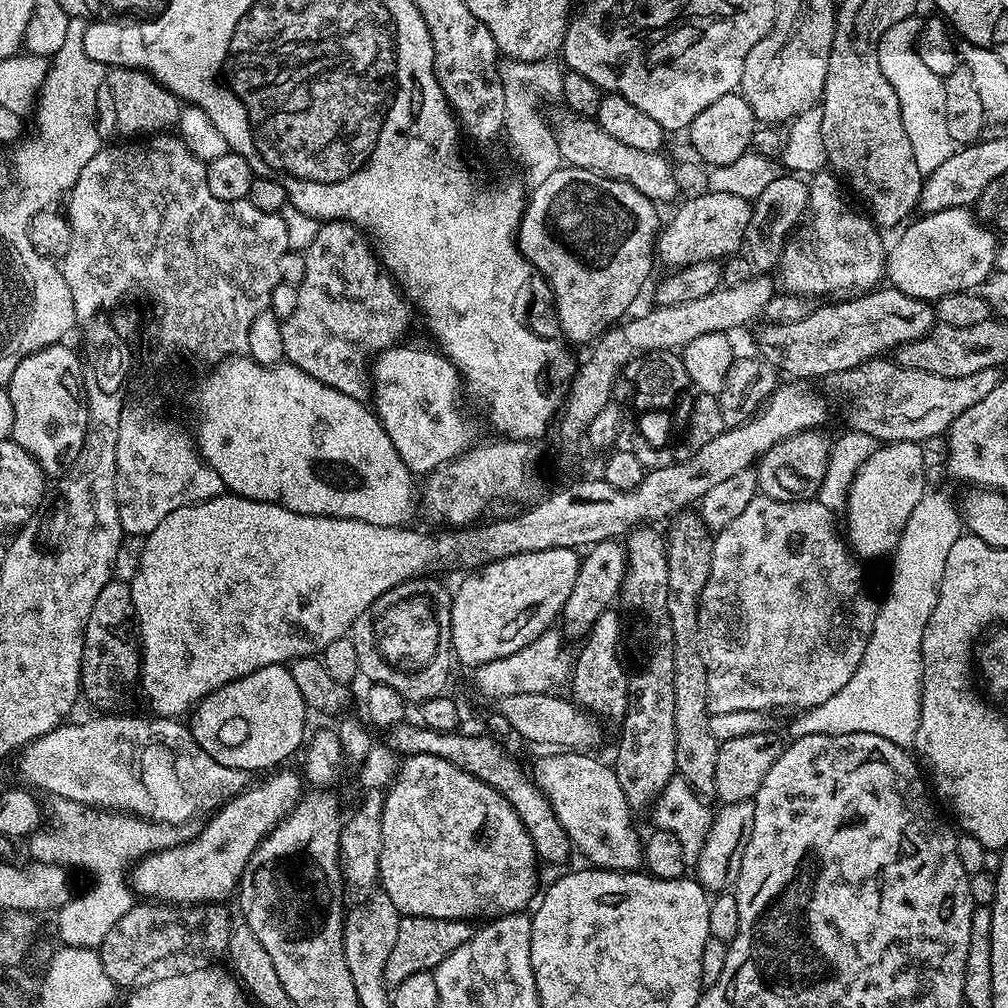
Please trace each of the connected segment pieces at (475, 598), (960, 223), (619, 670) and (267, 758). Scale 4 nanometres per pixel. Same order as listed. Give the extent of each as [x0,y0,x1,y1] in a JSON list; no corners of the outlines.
[[452,548,581,666],[887,208,997,302],[570,608,629,721],[190,664,309,774]]

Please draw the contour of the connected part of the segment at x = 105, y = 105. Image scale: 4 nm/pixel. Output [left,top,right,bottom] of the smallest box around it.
[96,67,182,142]

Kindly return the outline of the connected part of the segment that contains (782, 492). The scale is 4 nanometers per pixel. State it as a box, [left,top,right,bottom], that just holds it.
[755,431,833,500]

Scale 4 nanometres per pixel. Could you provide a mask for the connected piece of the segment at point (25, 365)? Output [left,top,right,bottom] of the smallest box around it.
[6,343,88,478]

